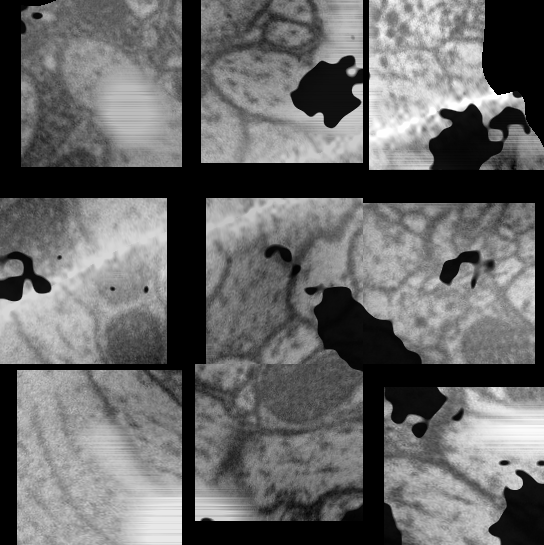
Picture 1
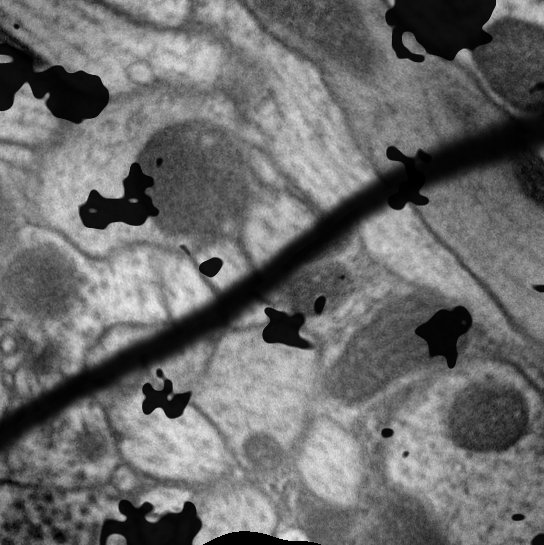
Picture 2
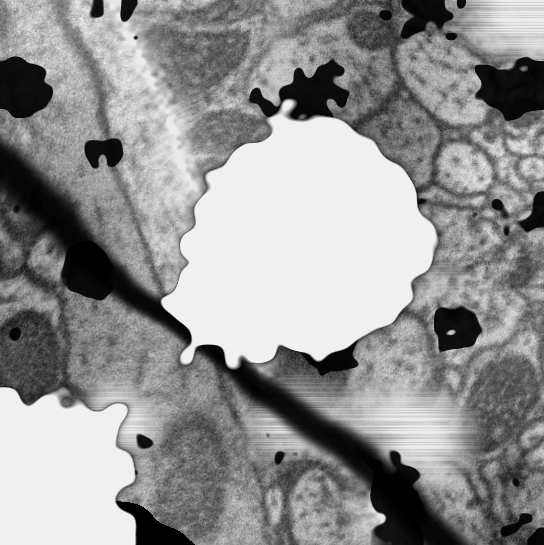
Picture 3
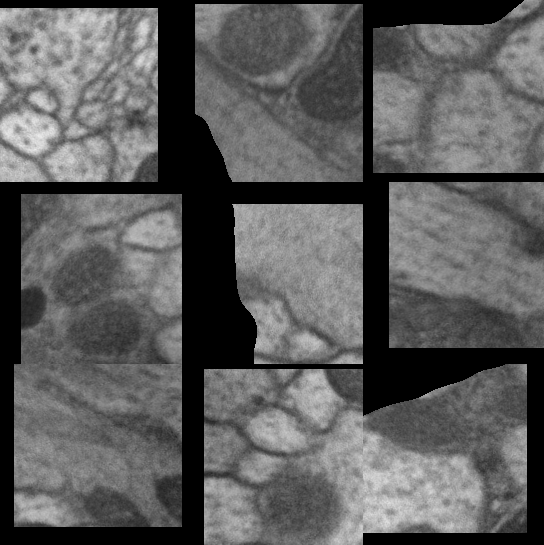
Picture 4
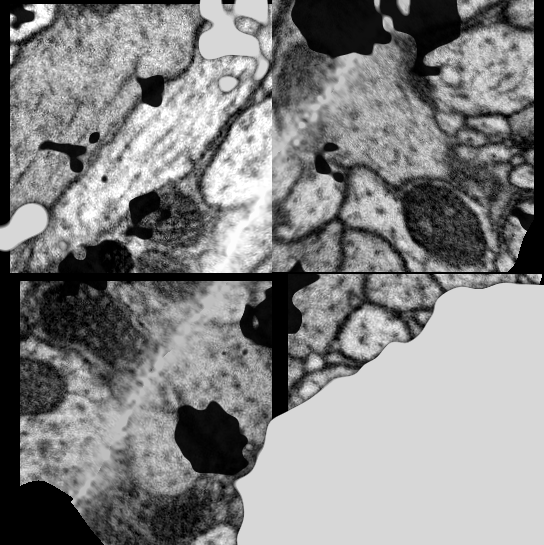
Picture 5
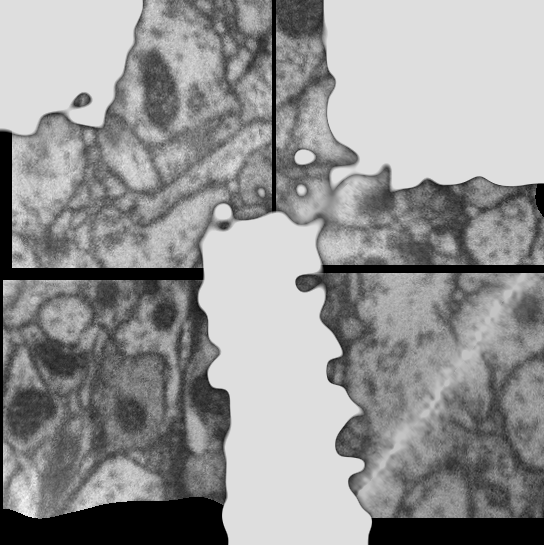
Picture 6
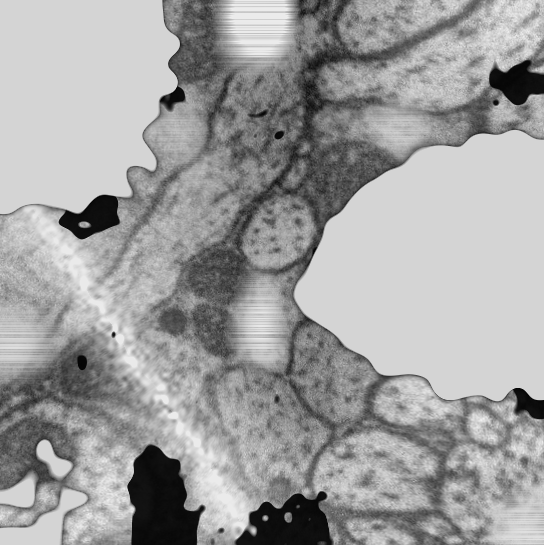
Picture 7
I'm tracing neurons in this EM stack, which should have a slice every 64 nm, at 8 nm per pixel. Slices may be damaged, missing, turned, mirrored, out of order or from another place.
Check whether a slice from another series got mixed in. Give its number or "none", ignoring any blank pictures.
6

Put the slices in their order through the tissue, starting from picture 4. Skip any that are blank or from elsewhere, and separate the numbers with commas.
4, 5, 7, 2, 3, 1

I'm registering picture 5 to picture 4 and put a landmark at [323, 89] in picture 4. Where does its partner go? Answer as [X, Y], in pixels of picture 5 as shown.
[66, 316]

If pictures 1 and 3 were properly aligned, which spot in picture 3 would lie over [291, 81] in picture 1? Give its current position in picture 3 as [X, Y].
[460, 78]

